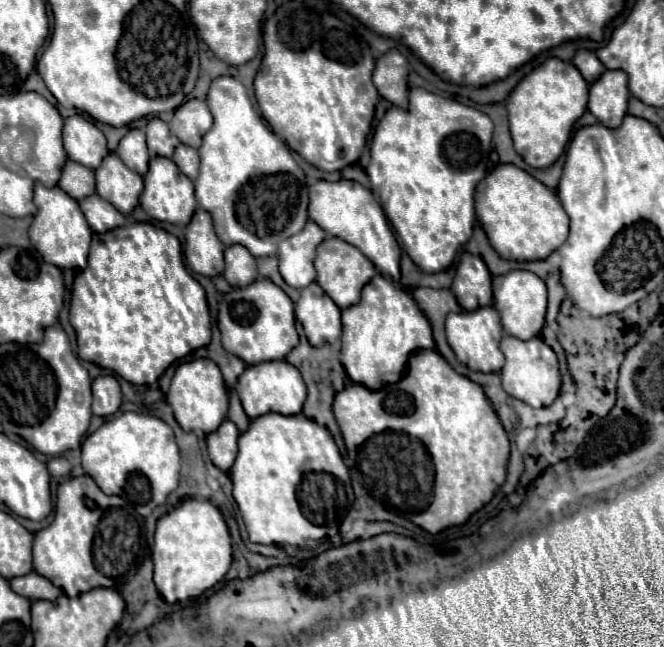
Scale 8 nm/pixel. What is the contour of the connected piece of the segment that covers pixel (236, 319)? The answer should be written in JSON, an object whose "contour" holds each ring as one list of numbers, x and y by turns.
{"contour":[[256,279,246,289,232,289,220,301,218,327,222,345,228,353,240,357,246,365,284,359,296,345,298,333,294,327,294,305,290,297,270,279]]}

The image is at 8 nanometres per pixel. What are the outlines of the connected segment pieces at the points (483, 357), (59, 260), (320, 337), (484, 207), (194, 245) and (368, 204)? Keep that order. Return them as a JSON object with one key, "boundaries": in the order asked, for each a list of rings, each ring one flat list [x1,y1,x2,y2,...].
{"boundaries":[[[480,307,476,311,448,313,446,315,446,337,458,361,468,365,470,369,482,371,482,373,494,373,502,369,504,361,502,361,502,351,498,347,502,339,502,325,500,325,498,311,494,307]],[[36,185,34,205,38,207,38,213,34,215,34,221,28,231,34,249,44,257,46,263,58,265,58,269,86,269,92,231,86,225,86,219,82,217,78,203,66,193,62,193,62,189,58,187,46,189,42,185]],[[310,283,300,291,296,319,302,323,312,347,322,347,324,343,334,343,340,339,340,307,330,297,326,297,318,283]],[[498,165,476,189,476,215,490,245,508,261,540,261,556,251,568,233,568,217,554,191,514,165]],[[198,209,186,227,186,263,194,273,218,277,224,271,224,245,216,241,210,213]],[[346,179,336,183,318,181,310,187,310,219,318,223,328,235,362,249,362,253,366,253,366,257,370,257,370,261,376,265,380,275,392,281,400,281,400,245,388,225,380,203,366,187]]]}

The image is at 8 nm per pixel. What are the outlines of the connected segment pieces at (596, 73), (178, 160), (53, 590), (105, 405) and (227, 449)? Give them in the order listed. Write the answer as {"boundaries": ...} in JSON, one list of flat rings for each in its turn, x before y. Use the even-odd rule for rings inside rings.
{"boundaries":[[[586,49,578,51,576,57,572,59,572,63,574,63,576,69,582,73,582,77,586,79,588,85,592,85,592,83,606,71,606,67,598,61,598,57,594,55,594,51,586,51]],[[178,145,176,151,174,151,174,157,172,161,178,165,178,169,190,177,192,181,198,177,198,165,200,165,200,157,198,157,198,151,188,147,188,145]],[[28,573,26,577,14,577,10,579,10,587,14,589,14,593,30,599,30,601,38,601,38,599,46,599,46,601,56,601,62,591,54,585,50,585,50,581,46,581,46,577,38,575,38,573]],[[102,375,102,377,94,379,92,393,94,393,94,401,92,401,94,415,108,417,118,411,118,407,122,403,122,391,120,391,118,381,112,375]],[[228,419,214,433,210,433,206,437,208,457,224,473,228,473,234,465,234,459,236,459,236,453,238,453,238,445,236,445,238,437,240,437,238,427]]]}

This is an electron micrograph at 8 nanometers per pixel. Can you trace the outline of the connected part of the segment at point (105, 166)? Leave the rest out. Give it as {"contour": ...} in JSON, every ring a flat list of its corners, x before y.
{"contour":[[110,153,106,161,96,169,96,193,110,201,122,215,130,215,138,205,138,197,142,193,142,177,126,165,122,165,120,157]]}

